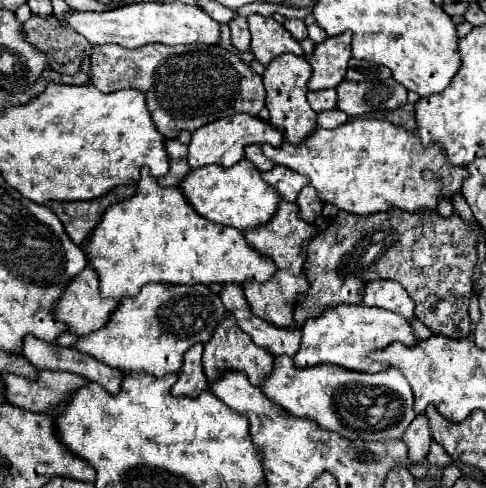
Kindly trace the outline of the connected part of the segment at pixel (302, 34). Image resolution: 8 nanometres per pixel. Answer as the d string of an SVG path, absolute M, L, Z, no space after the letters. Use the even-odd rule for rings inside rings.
M288 19L288 21L284 23L284 27L286 27L286 31L290 31L290 35L292 35L296 41L304 41L304 39L308 37L306 25L304 25L302 19Z

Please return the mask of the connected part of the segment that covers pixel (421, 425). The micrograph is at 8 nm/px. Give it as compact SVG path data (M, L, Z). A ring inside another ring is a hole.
M418 415L408 429L402 435L402 441L408 447L408 461L412 465L418 465L426 459L428 449L430 449L430 431L428 431L428 419L426 415Z

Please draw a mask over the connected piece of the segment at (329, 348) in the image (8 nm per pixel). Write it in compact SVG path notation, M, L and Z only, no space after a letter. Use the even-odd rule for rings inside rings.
M338 305L328 307L322 311L322 315L312 317L302 327L302 343L298 353L292 357L294 365L314 367L320 363L338 365L352 371L368 371L370 359L368 353L376 349L388 347L388 343L400 341L404 345L416 343L416 337L412 335L410 323L402 319L400 315L380 309L380 307L366 307L366 305Z

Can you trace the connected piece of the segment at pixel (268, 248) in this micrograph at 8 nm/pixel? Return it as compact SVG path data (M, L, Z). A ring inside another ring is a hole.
M280 201L276 213L272 215L272 219L268 223L244 231L246 243L252 245L260 255L268 257L276 265L274 275L266 283L244 283L242 285L252 315L272 323L274 327L292 327L292 323L294 323L292 311L294 311L296 295L304 293L308 289L308 281L304 279L302 269L304 269L306 247L308 247L308 241L312 239L314 231L316 231L314 225L304 223L298 217L296 203L288 203L288 201Z

